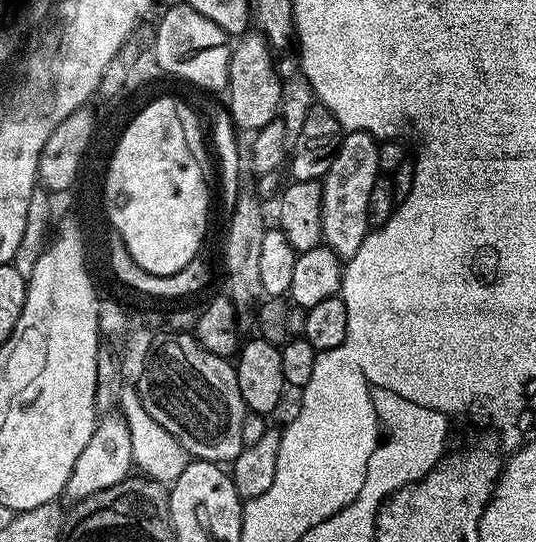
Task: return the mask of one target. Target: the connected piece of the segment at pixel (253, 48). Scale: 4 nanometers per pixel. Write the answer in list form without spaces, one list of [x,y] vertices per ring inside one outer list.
[[[250,30],[232,45],[229,53],[229,104],[227,111],[233,117],[233,123],[246,134],[252,134],[267,126],[267,122],[278,119],[281,110],[281,82],[277,68],[273,65],[274,53],[264,36],[256,30]]]

